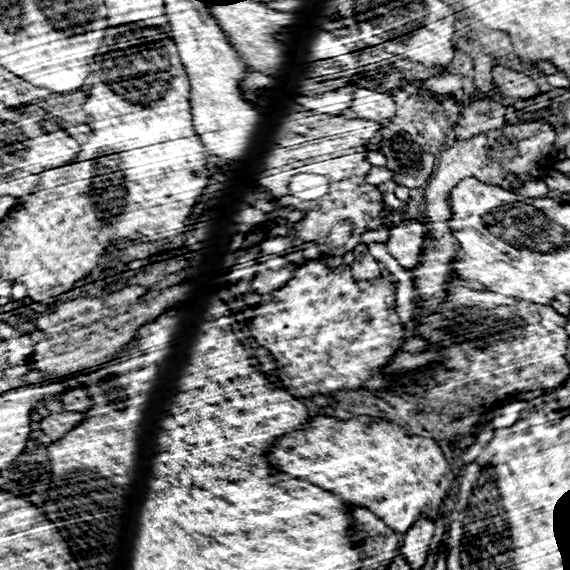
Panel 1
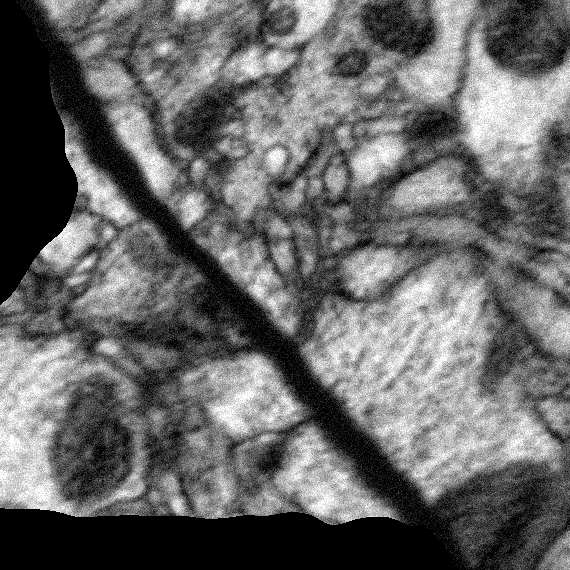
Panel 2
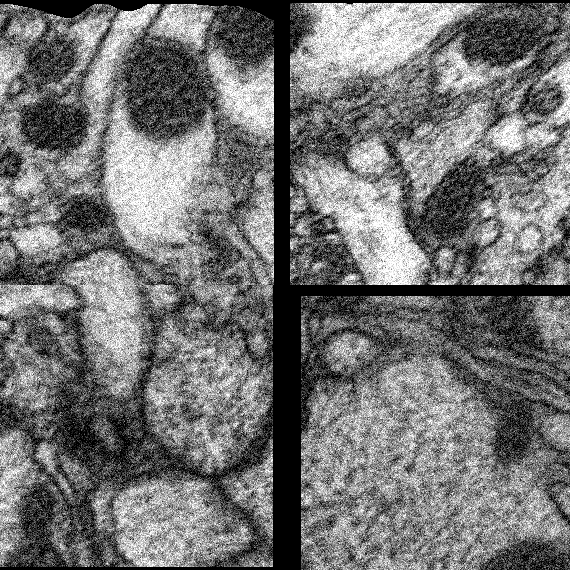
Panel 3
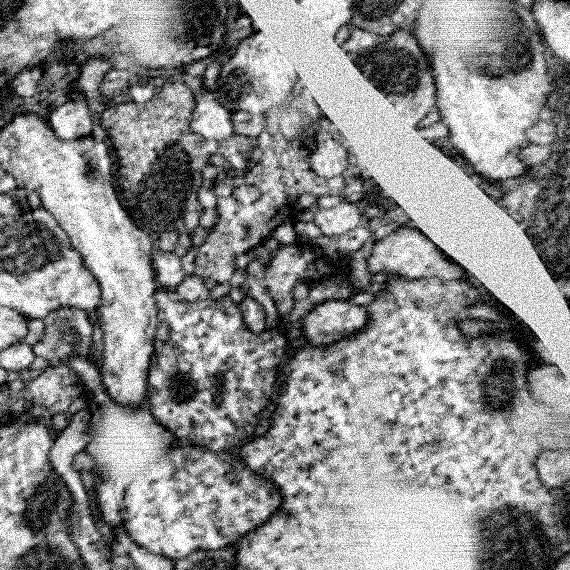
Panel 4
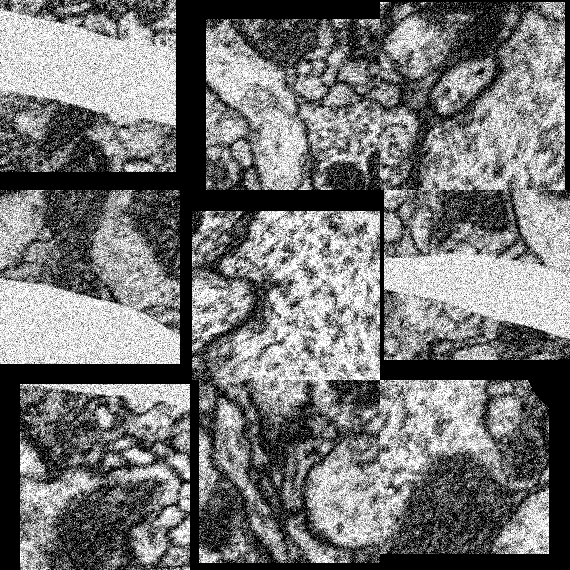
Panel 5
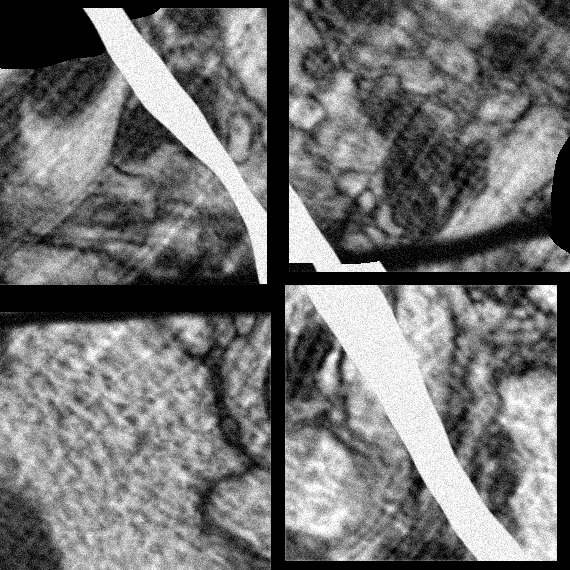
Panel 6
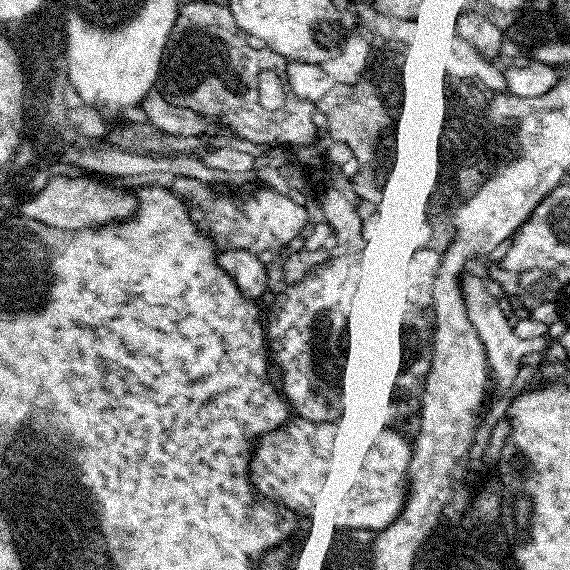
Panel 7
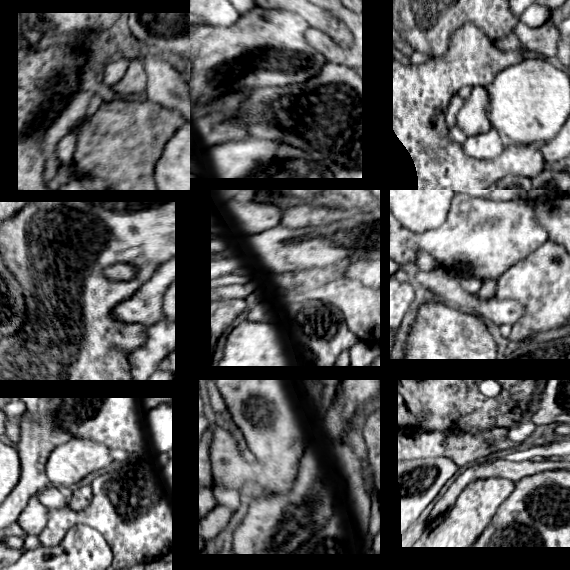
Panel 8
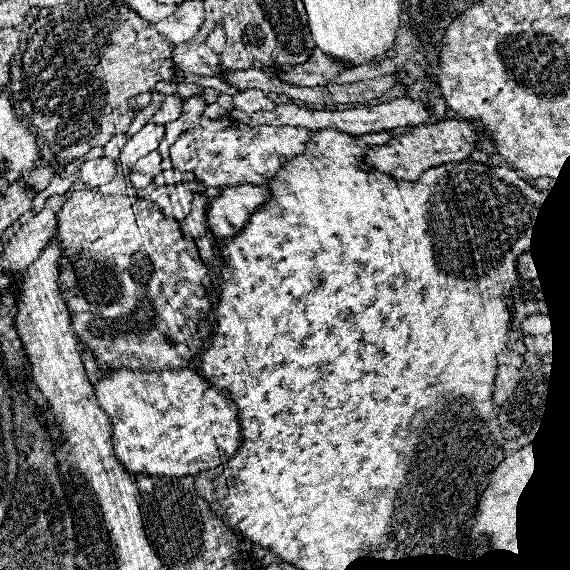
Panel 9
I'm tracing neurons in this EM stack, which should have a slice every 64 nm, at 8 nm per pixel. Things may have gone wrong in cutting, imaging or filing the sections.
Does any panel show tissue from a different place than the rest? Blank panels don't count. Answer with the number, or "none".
8

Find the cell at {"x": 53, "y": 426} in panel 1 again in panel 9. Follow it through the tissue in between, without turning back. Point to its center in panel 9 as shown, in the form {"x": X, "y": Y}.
{"x": 506, "y": 378}

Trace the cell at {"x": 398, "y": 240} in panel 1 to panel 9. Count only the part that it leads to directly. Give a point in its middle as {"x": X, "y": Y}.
{"x": 98, "y": 171}

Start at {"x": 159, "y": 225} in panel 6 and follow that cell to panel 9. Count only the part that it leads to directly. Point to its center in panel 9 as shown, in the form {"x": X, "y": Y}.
{"x": 249, "y": 101}

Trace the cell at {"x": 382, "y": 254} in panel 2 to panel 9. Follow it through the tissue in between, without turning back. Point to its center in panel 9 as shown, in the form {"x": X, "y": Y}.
{"x": 227, "y": 212}

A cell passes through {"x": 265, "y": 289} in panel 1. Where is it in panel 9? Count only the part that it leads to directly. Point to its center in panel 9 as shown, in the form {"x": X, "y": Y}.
{"x": 175, "y": 202}

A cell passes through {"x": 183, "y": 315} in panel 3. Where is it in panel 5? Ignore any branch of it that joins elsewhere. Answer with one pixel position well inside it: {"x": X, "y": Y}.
{"x": 340, "y": 96}

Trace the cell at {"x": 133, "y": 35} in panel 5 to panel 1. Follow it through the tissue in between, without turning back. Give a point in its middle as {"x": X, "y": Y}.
{"x": 374, "y": 107}

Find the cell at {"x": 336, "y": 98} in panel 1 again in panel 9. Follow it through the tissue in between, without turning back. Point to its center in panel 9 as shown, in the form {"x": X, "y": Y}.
{"x": 181, "y": 27}

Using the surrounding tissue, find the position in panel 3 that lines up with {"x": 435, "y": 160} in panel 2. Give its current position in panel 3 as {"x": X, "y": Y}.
{"x": 92, "y": 252}

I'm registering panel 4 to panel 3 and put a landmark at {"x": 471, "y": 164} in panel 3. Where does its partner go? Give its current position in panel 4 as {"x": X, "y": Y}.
{"x": 179, "y": 151}

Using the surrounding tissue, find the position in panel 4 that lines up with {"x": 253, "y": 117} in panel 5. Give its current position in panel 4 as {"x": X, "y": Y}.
{"x": 111, "y": 285}

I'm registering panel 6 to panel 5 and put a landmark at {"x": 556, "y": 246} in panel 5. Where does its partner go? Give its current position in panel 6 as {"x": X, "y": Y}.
{"x": 77, "y": 178}

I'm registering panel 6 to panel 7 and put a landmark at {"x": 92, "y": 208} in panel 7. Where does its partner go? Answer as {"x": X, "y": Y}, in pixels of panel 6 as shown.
{"x": 47, "y": 269}

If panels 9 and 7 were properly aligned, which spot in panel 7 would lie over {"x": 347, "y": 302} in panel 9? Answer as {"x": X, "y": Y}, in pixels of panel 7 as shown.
{"x": 143, "y": 335}

